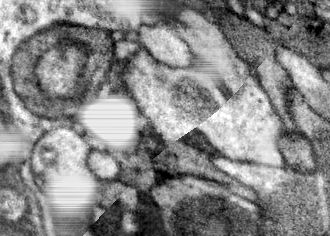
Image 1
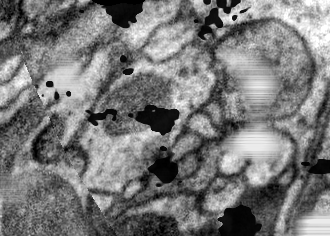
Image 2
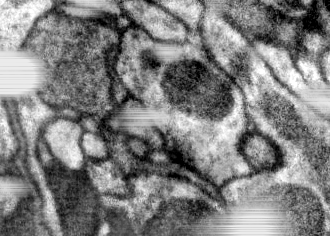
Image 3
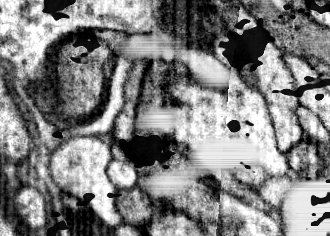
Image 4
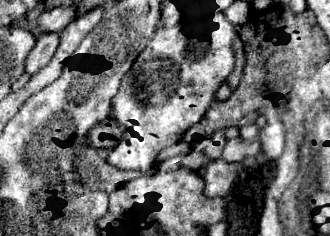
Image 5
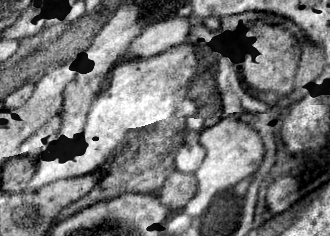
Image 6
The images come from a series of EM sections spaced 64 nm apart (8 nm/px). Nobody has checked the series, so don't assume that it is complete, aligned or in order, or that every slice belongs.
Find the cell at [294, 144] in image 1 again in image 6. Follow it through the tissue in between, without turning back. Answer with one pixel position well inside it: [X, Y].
[17, 171]

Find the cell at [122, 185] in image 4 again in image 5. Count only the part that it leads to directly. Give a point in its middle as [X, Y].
[234, 150]

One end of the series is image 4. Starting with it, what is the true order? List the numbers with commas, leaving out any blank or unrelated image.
4, 6, 1, 2, 3, 5

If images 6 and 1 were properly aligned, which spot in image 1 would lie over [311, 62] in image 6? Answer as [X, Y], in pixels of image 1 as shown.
[24, 76]

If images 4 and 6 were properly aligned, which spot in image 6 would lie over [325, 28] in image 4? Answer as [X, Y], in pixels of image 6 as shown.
[26, 42]

